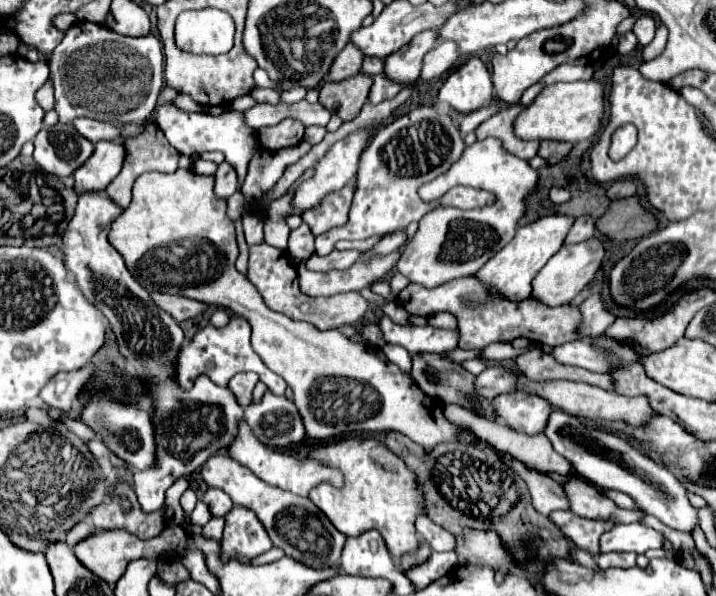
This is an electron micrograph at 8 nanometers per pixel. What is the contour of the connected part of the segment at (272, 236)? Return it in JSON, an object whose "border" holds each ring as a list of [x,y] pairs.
{"border":[[[309,169],[294,183],[285,196],[279,198],[277,202],[271,204],[271,208],[265,212],[265,242],[269,242],[271,246],[285,250],[287,248],[287,224],[285,217],[292,212],[293,196],[295,196],[295,188],[304,180],[310,179],[314,175],[314,170]]]}

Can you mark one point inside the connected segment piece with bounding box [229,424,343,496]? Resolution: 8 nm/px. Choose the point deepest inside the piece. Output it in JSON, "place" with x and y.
{"place":[284,471]}

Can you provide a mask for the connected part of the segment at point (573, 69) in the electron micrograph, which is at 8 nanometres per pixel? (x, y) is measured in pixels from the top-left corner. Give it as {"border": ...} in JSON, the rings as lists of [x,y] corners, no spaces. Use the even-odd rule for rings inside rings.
{"border":[[[563,64],[563,66],[553,68],[549,74],[545,74],[545,76],[541,78],[541,84],[543,84],[543,88],[545,88],[545,86],[555,84],[555,82],[589,80],[591,76],[593,76],[593,66],[569,66],[569,64]]]}

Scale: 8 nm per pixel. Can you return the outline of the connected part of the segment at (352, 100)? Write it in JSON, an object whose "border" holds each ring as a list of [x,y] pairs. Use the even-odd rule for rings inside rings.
{"border":[[[357,74],[341,82],[325,82],[319,90],[319,102],[329,110],[339,114],[343,122],[353,120],[361,106],[367,102],[373,86],[373,78],[367,74]]]}

